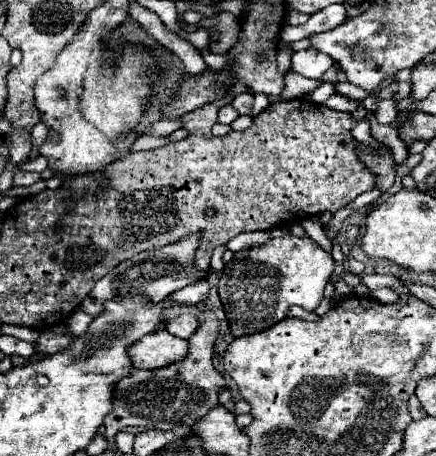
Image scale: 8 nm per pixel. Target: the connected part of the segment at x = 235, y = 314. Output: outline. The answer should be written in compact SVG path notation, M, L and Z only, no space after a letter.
M284 237L268 239L264 245L242 249L234 253L232 261L224 265L218 295L226 309L234 337L264 331L286 317L290 305L316 309L322 301L326 283L334 273L332 255L322 249L312 237Z

